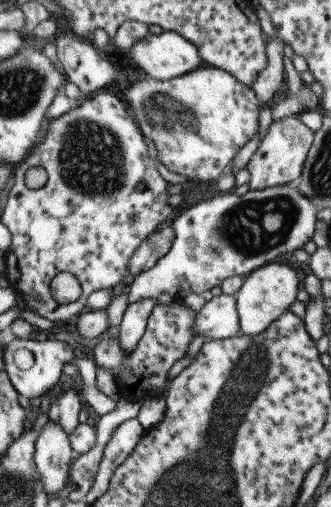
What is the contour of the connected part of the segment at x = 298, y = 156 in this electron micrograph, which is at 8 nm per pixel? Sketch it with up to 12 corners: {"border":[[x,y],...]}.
{"border":[[273,120],[248,160],[250,191],[300,176],[313,132]]}

